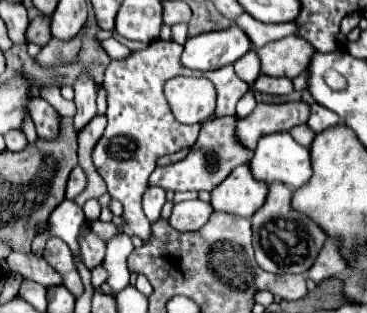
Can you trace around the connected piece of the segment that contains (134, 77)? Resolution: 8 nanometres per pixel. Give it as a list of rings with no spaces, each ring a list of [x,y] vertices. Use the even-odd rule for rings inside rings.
[[[154,41],[146,49],[130,53],[124,59],[112,59],[106,67],[103,86],[107,91],[108,125],[100,141],[92,151],[92,161],[100,177],[108,185],[108,193],[124,205],[122,217],[126,219],[124,233],[138,235],[142,241],[150,235],[150,223],[142,211],[142,193],[146,191],[148,177],[156,167],[156,159],[166,153],[174,153],[182,147],[192,147],[202,125],[184,125],[178,123],[164,99],[162,87],[170,77],[192,75],[206,77],[216,85],[218,105],[216,117],[234,115],[238,99],[250,89],[238,75],[232,65],[214,69],[214,71],[190,71],[180,65],[180,43],[176,41]]]

